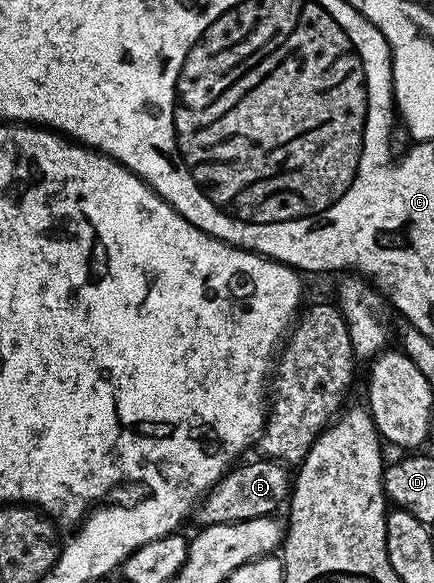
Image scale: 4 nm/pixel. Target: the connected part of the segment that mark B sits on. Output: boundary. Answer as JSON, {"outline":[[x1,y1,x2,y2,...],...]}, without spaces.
{"outline":[[247,459,245,462,235,464,229,472,219,478,217,484,211,486,209,492,198,501,192,513,195,525,207,528,224,522,244,522,261,516,274,516,277,508,287,503,292,491,291,469,281,460,257,459]]}

